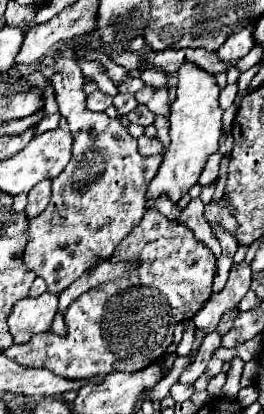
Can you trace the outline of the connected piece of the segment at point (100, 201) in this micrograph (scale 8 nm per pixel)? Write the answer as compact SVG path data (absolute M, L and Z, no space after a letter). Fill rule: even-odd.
M61 44L55 52L47 54L37 64L37 72L41 72L53 84L59 112L67 118L73 136L73 156L67 168L57 178L53 178L51 204L43 210L43 214L27 218L27 246L23 252L23 262L29 270L33 270L47 282L49 294L63 292L71 282L75 282L83 272L93 268L97 262L109 260L115 246L141 222L147 186L151 178L157 174L159 162L163 160L159 154L141 156L137 152L137 138L133 138L127 132L127 128L121 126L119 118L109 118L105 112L91 112L87 108L87 94L83 92L85 78L73 56L73 44Z

